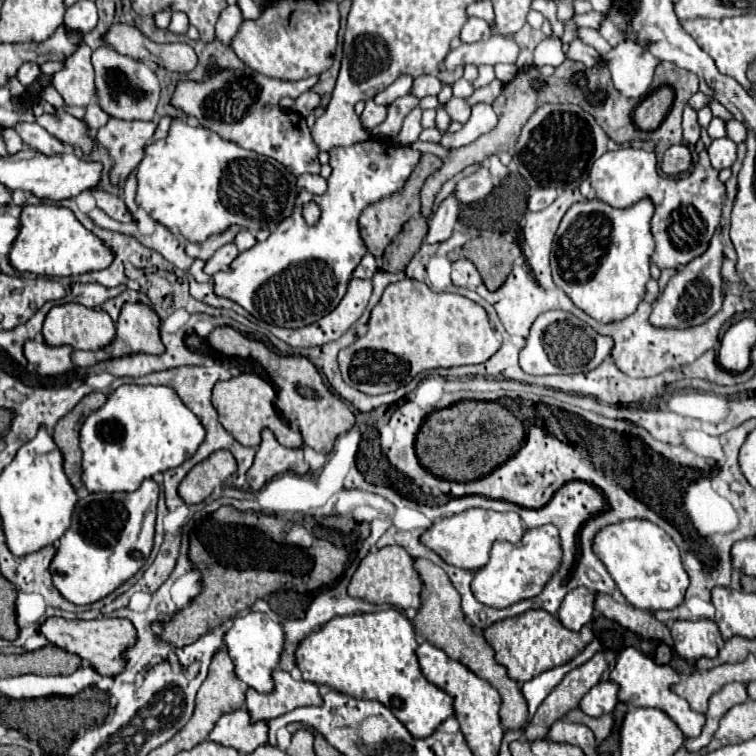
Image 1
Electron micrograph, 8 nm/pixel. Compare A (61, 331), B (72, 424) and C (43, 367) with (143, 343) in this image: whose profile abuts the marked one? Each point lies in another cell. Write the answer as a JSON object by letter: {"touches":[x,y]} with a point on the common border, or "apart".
{"A":{"touches":[103,347]},"B":"apart","C":{"touches":[72,360]}}

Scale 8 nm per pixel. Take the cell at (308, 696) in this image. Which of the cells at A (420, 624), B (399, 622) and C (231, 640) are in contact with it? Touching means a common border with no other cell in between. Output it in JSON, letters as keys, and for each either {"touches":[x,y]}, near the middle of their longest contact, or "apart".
{"A":"apart","B":{"touches":[310,681]},"C":{"touches":[264,692]}}

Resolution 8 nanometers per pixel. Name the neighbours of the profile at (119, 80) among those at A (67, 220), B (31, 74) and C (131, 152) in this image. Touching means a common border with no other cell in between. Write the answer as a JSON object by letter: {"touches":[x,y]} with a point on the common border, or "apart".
{"A":"apart","B":"apart","C":{"touches":[138,120]}}

